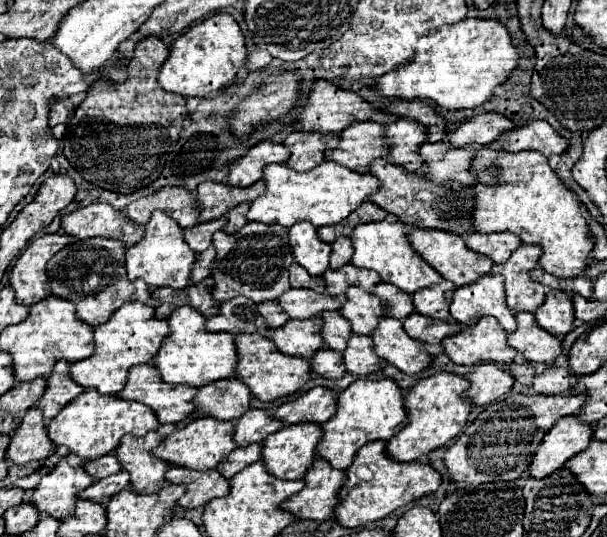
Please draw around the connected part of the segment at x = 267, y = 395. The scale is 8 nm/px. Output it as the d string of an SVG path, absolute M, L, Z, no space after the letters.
M257 333L253 335L237 335L237 353L239 353L239 365L237 365L237 377L251 389L251 393L261 401L275 401L281 397L289 397L293 393L299 393L305 383L309 381L311 367L309 361L303 357L291 357L283 355L275 343L267 337L261 337Z

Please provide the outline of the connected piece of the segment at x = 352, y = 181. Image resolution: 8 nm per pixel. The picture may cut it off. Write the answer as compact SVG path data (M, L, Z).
M325 161L307 173L293 171L287 165L267 165L263 181L267 185L267 191L263 197L251 203L247 219L265 225L279 223L283 227L291 227L299 221L311 221L315 227L337 225L349 213L353 213L369 195L373 195L381 185L377 177L369 173L361 175L335 161Z

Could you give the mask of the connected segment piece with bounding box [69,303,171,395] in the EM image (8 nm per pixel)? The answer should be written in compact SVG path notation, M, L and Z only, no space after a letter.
M125 303L107 323L95 327L95 353L89 359L73 363L69 375L83 387L95 387L99 393L115 395L125 387L129 369L141 363L149 363L169 333L169 323L165 319L155 319L153 307L143 303Z

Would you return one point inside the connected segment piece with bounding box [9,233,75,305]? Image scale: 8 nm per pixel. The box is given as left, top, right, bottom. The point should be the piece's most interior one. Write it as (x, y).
(28, 277)

